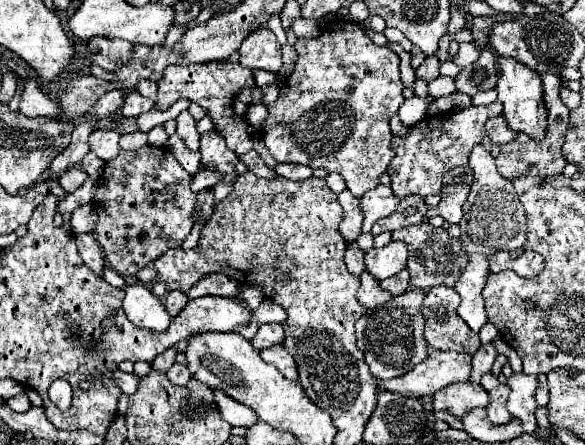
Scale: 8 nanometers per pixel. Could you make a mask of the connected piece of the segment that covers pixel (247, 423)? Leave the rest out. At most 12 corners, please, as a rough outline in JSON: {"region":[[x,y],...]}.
{"region":[[215,391],[215,403],[229,425],[253,427],[251,407]]}

